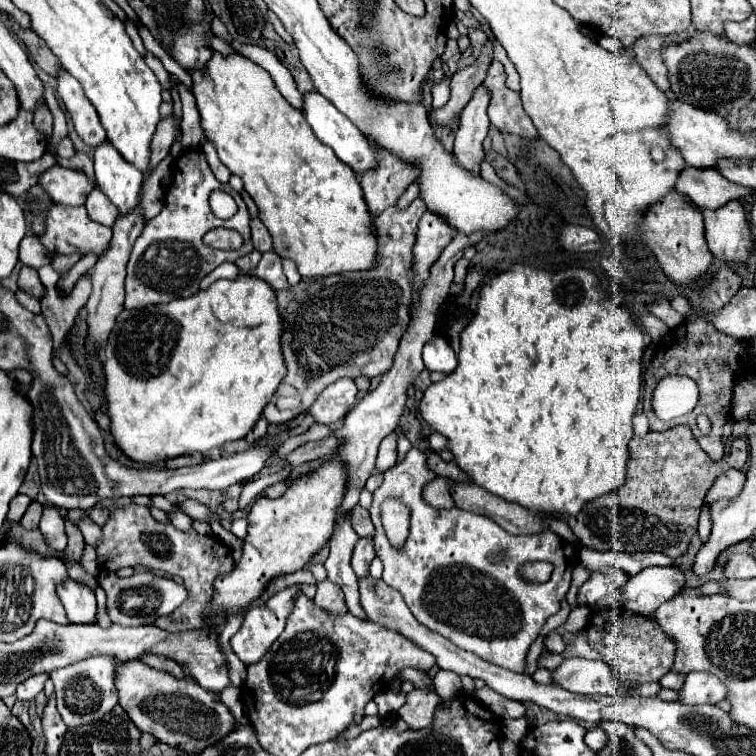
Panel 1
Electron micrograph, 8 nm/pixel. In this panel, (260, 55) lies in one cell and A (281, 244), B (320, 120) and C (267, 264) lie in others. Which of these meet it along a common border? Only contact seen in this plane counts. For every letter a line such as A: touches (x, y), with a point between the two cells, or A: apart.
A: touches (272, 79)
B: touches (301, 102)
C: apart

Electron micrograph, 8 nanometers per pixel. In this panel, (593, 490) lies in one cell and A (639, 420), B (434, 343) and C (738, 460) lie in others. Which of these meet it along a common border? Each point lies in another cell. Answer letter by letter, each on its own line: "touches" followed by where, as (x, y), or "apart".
A: touches (632, 423)
B: touches (456, 365)
C: touches (607, 492)

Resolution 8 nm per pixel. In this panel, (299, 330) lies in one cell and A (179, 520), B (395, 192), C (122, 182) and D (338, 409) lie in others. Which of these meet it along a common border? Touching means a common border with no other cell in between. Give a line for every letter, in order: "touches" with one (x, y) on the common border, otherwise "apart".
A: apart
B: touches (384, 209)
C: apart
D: touches (326, 387)

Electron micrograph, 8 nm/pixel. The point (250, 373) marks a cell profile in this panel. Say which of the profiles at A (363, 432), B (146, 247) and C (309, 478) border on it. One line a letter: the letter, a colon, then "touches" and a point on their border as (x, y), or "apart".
A: apart
B: touches (161, 303)
C: apart

